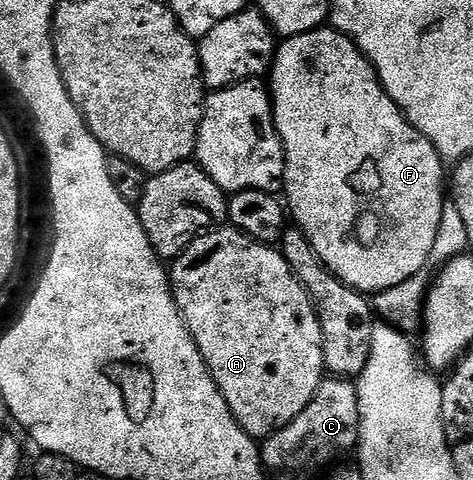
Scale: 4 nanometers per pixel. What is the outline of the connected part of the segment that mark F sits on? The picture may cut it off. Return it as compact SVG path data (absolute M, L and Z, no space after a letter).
M320 28L313 32L305 32L301 36L284 38L278 43L275 61L271 63L269 71L269 93L271 96L271 113L275 115L275 127L279 139L283 141L283 155L285 156L285 197L289 207L290 217L294 225L303 231L303 235L313 244L317 256L329 267L346 286L353 287L360 294L374 296L383 290L393 288L397 284L405 284L405 280L420 277L424 273L423 265L432 261L435 253L437 232L443 229L441 224L442 210L445 203L445 178L443 182L444 159L439 157L433 144L409 124L409 120L397 108L397 104L385 92L381 80L368 58L357 48L357 44L346 34L334 28Z

